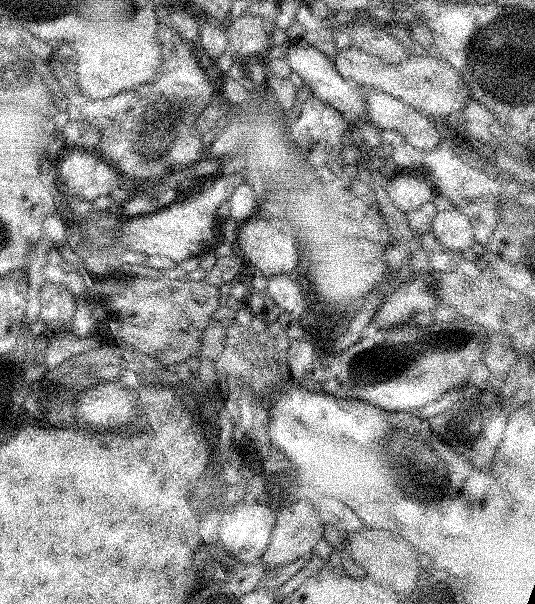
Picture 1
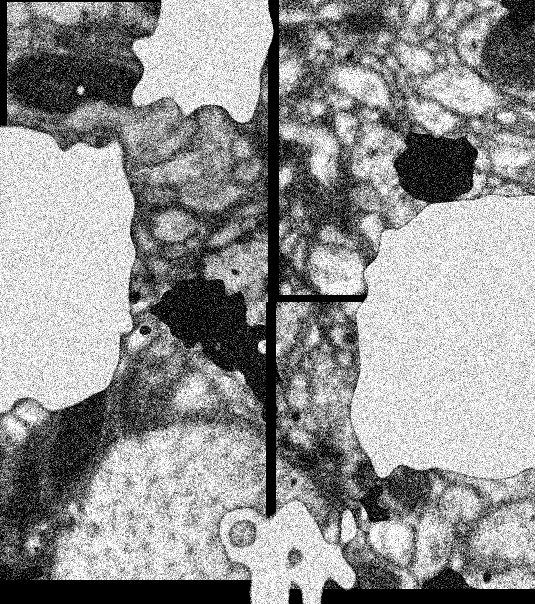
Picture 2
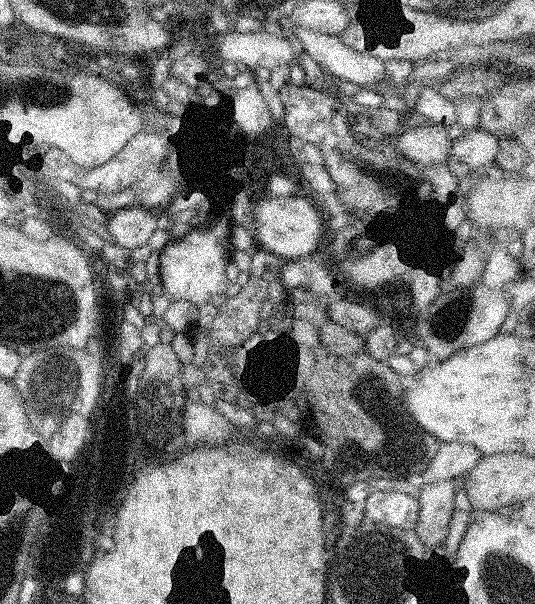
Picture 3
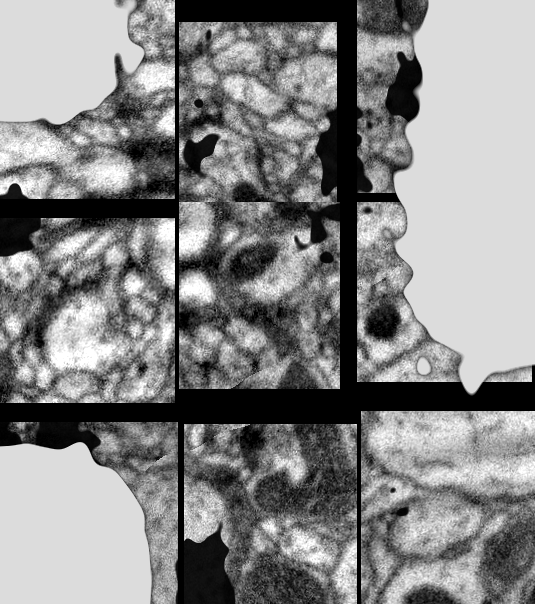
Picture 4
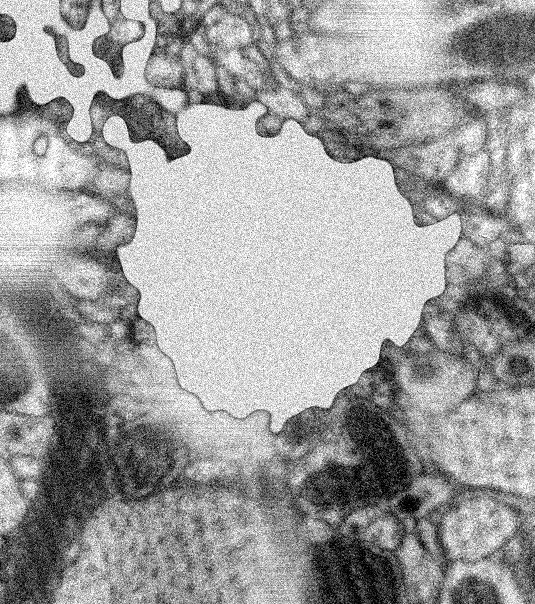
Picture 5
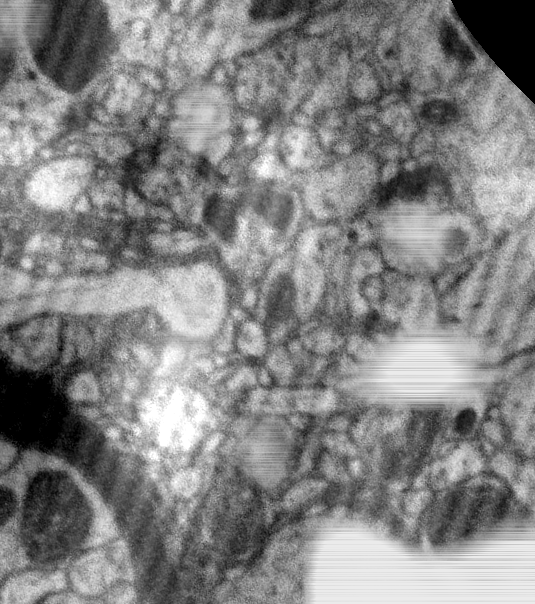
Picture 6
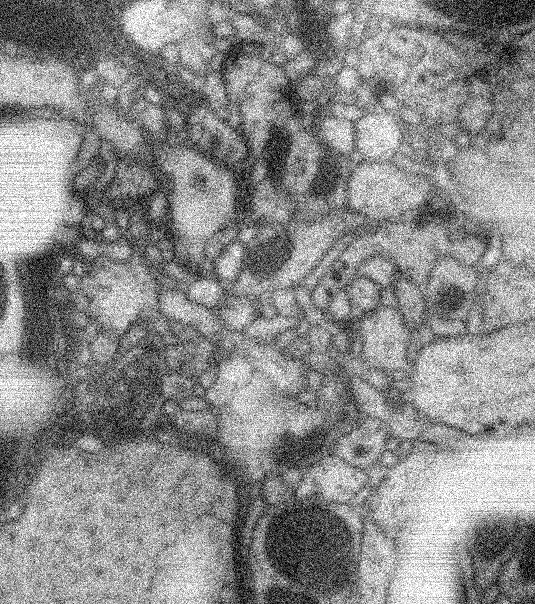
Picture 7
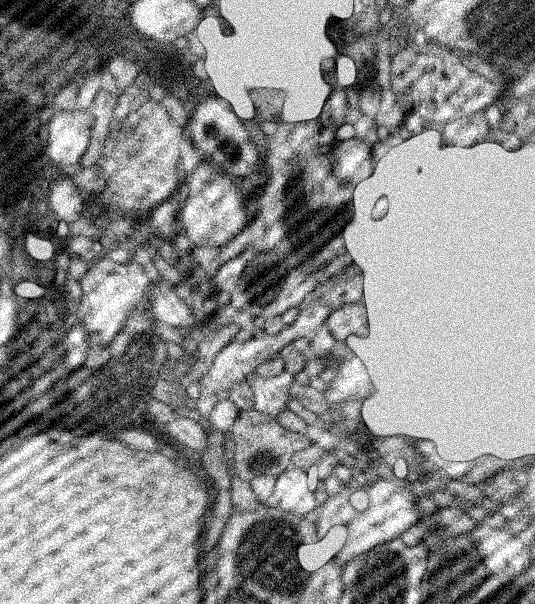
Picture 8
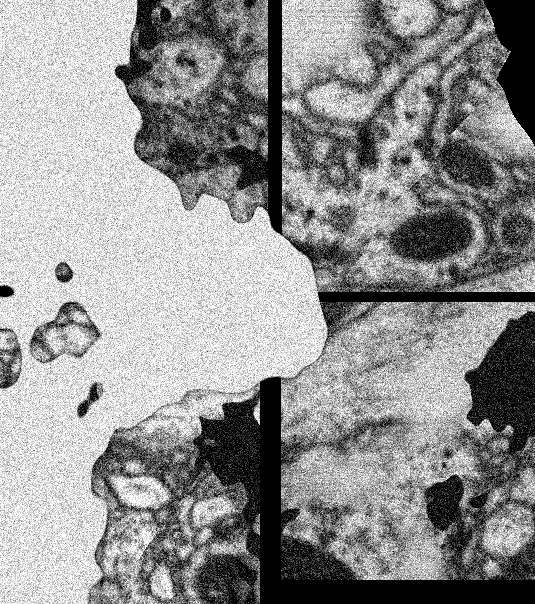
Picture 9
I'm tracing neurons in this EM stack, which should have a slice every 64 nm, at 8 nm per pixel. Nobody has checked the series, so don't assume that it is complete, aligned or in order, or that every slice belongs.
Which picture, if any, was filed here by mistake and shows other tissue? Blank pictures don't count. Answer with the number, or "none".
9

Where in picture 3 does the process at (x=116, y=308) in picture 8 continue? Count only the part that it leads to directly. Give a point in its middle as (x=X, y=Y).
(x=192, y=268)

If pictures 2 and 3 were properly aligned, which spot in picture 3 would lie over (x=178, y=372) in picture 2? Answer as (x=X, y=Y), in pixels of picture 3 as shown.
(x=177, y=404)

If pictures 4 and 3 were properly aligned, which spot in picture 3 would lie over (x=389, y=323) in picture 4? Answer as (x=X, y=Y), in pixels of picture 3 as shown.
(x=450, y=327)

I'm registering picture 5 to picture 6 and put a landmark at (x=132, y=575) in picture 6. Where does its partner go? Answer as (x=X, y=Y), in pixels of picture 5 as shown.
(x=41, y=451)

